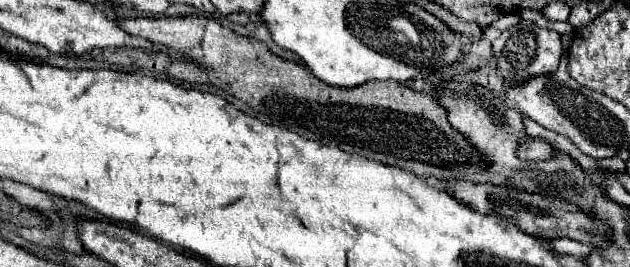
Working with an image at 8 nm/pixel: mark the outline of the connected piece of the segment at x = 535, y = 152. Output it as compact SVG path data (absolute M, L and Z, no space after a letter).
M528 138L526 144L520 146L518 156L524 160L546 160L546 156L552 154L552 146L546 140L540 138Z

